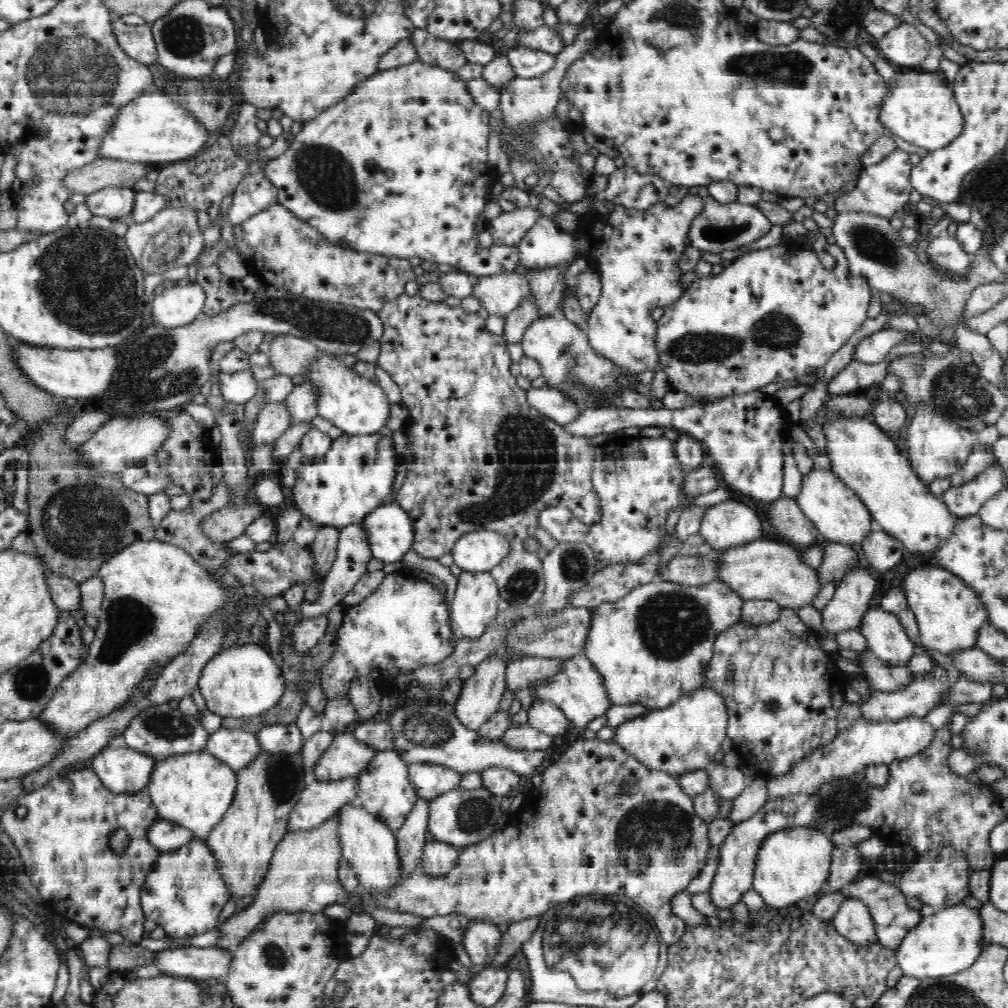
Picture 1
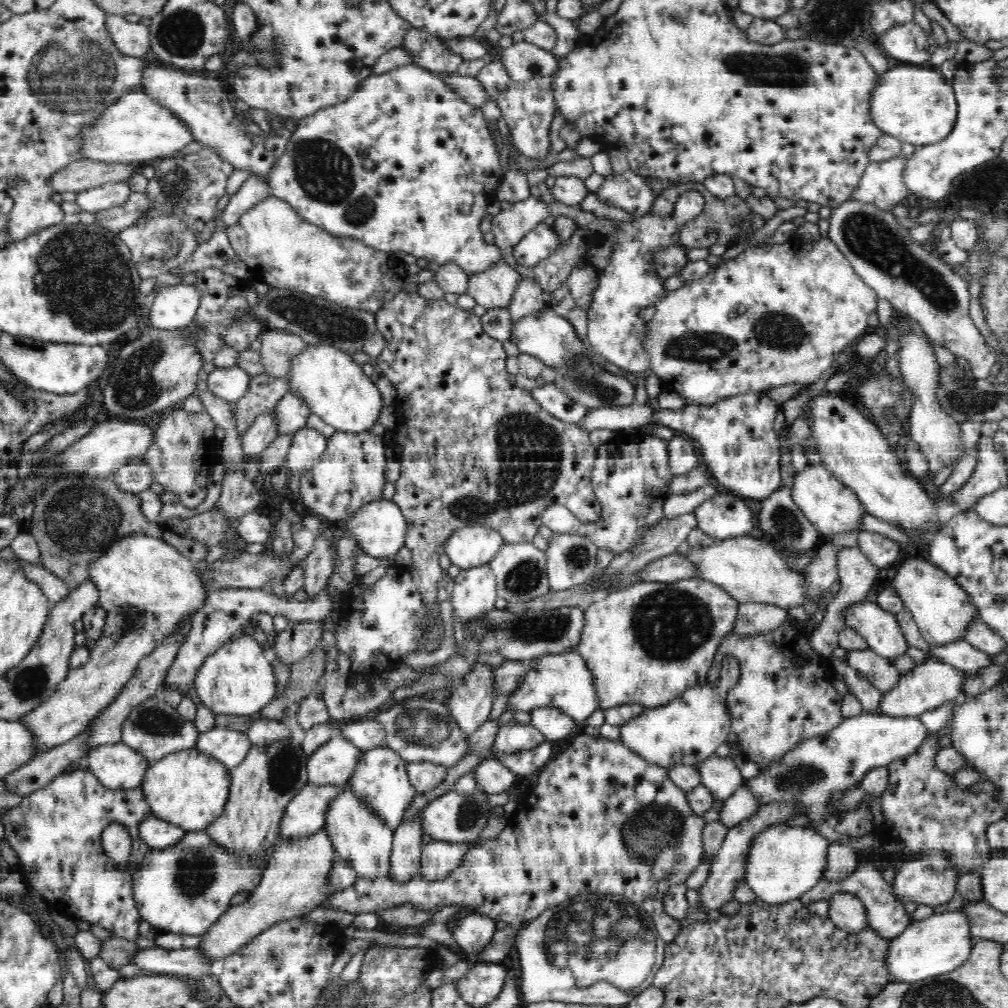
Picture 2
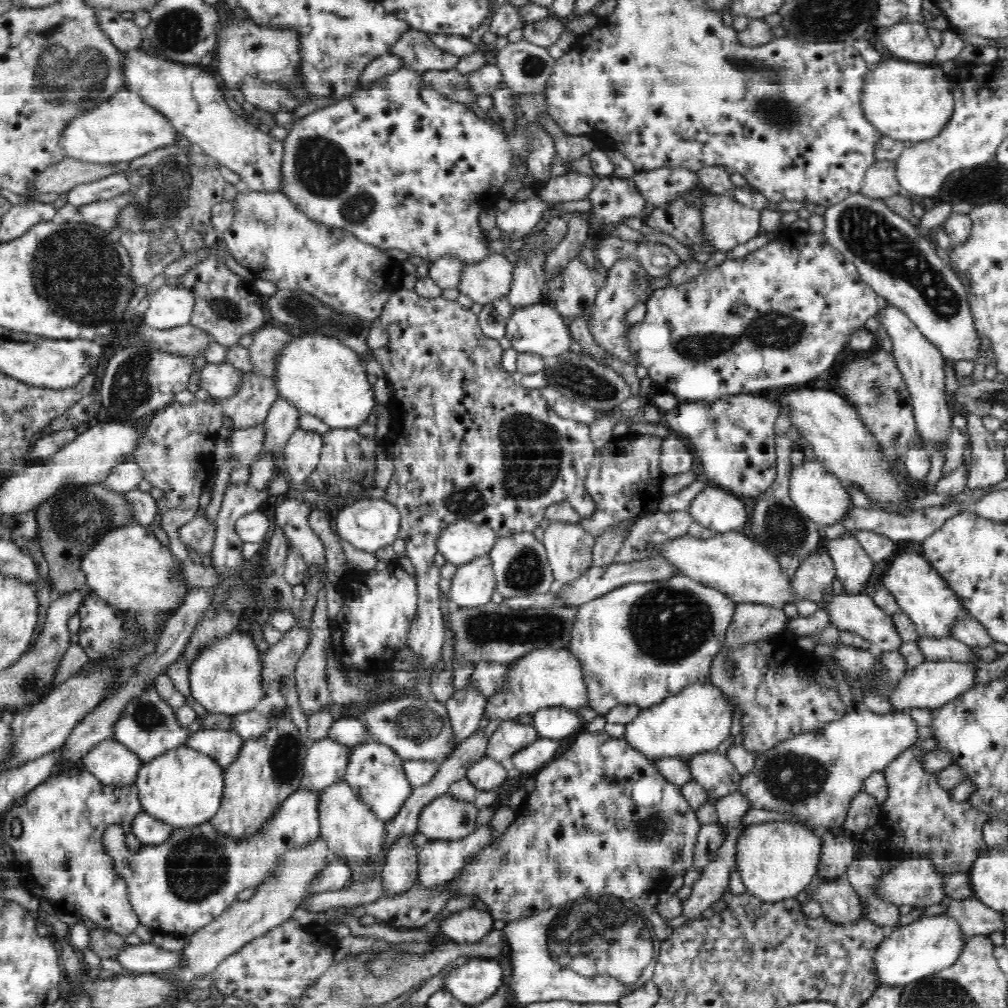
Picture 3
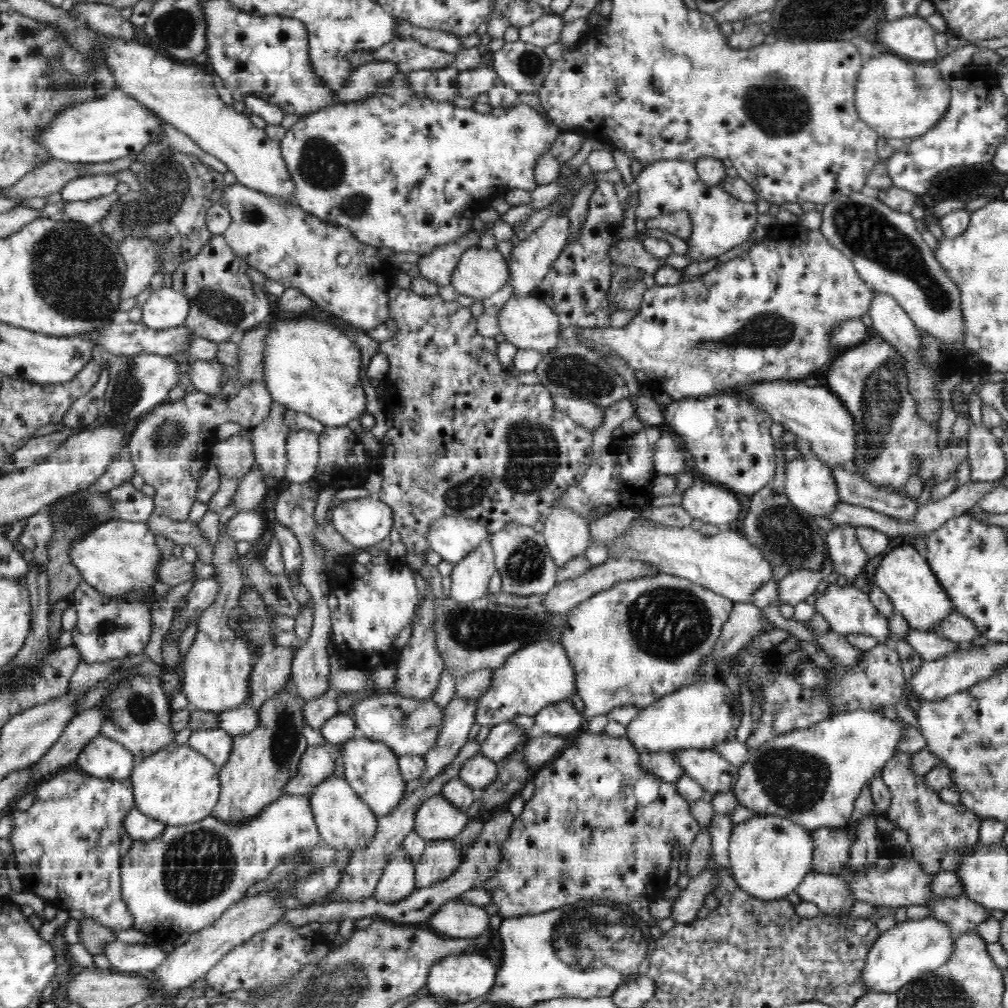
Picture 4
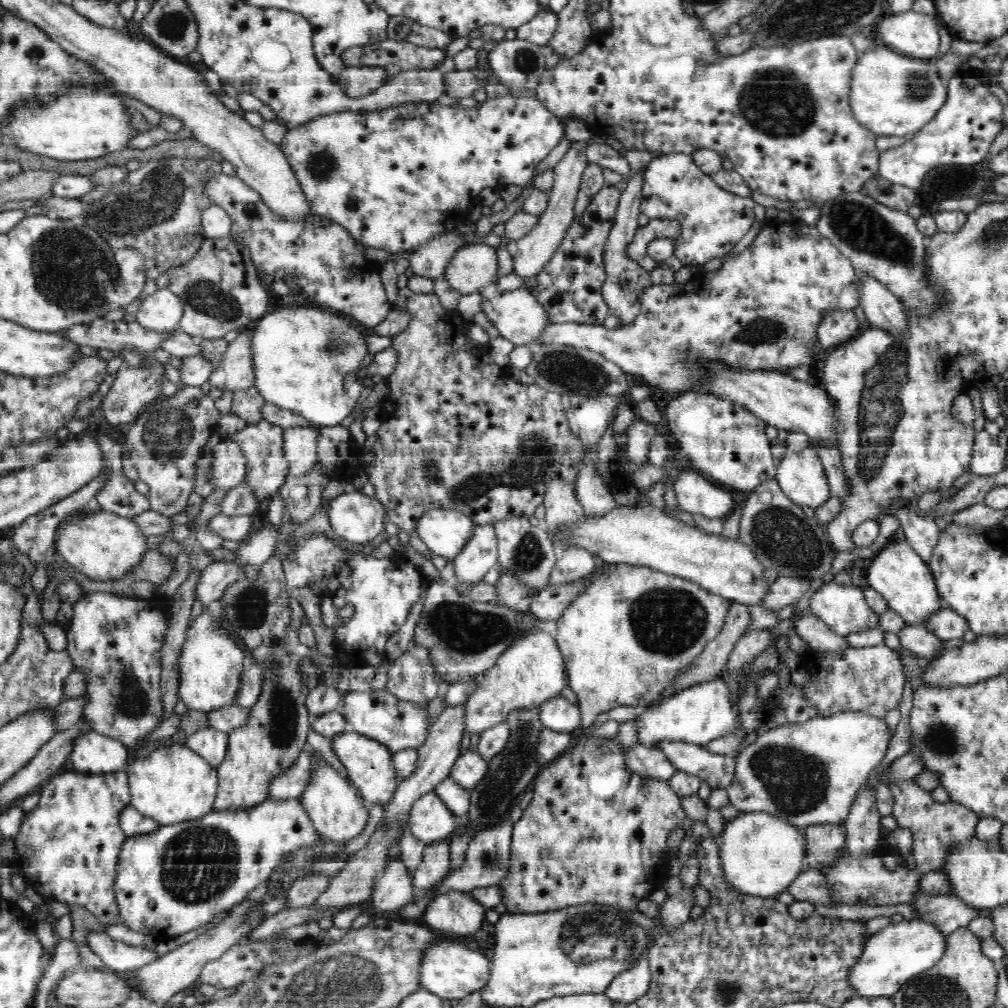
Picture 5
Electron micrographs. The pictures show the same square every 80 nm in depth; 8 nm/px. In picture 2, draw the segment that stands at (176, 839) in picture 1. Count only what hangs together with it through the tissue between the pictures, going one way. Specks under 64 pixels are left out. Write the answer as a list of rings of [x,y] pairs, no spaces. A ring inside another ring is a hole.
[[[150,816],[141,824],[141,840],[152,849],[172,847],[186,834],[180,826]]]

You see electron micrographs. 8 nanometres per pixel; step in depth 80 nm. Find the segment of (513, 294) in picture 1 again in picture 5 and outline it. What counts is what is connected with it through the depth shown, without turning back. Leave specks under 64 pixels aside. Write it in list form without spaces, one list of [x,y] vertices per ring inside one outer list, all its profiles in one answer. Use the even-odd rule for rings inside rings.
[[[483,242],[468,243],[454,252],[445,266],[444,278],[462,294],[481,292],[497,281],[496,249]]]

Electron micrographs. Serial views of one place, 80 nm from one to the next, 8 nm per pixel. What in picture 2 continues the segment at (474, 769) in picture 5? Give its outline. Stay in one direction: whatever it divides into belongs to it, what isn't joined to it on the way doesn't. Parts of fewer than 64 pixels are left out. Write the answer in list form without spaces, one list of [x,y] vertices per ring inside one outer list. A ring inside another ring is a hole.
[[[484,759],[472,772],[477,782],[477,788],[486,795],[506,792],[517,775],[512,772],[500,759]]]

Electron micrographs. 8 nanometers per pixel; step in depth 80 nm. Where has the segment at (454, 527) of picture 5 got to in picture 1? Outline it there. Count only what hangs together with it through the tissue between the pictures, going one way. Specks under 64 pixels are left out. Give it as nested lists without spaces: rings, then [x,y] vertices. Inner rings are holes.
[[[471,531],[458,539],[450,551],[462,570],[486,572],[500,566],[513,548],[512,542],[496,531]]]

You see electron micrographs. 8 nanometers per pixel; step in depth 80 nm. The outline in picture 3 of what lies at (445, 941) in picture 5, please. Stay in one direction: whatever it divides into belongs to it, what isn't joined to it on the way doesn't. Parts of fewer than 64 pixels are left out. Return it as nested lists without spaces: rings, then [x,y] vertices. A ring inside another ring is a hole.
[[[469,959],[452,969],[441,989],[448,989],[454,998],[466,1005],[477,1006],[502,988],[502,966],[493,959]]]

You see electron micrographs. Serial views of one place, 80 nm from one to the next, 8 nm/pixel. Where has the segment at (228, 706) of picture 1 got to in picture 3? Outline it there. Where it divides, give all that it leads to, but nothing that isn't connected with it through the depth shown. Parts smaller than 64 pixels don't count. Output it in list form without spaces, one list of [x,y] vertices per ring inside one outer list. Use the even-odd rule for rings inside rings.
[[[236,635],[226,644],[216,641],[204,647],[189,666],[190,694],[211,713],[238,715],[252,711],[268,695],[262,681],[264,662],[262,648],[250,636]]]

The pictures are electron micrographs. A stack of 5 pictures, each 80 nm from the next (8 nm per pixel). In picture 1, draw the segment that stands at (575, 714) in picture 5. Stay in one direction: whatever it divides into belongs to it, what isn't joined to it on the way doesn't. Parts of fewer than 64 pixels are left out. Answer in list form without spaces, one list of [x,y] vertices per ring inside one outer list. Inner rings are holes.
[[[533,702],[528,710],[528,724],[548,736],[563,735],[572,726],[563,710],[551,702]]]

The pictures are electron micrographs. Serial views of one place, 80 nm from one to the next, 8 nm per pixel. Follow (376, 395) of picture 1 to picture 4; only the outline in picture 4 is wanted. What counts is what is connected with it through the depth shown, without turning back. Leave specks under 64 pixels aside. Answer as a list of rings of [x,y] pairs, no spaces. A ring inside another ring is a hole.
[[[273,316],[264,340],[262,380],[273,402],[296,412],[304,412],[327,427],[344,427],[366,406],[360,384],[362,354],[343,328],[317,318]]]

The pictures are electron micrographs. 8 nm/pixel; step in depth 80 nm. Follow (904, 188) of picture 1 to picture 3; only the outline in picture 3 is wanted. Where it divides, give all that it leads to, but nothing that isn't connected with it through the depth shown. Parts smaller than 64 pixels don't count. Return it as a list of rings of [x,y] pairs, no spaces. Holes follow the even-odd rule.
[[[876,161],[866,170],[859,194],[866,198],[884,200],[901,194],[901,184],[897,181],[895,161]]]

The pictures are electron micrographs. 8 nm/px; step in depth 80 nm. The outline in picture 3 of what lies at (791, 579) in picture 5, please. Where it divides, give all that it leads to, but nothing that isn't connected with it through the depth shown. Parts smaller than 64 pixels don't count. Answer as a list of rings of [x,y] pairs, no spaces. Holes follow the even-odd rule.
[[[826,548],[801,561],[794,574],[794,593],[797,601],[820,601],[825,590],[832,588],[832,581],[837,578],[835,564]]]

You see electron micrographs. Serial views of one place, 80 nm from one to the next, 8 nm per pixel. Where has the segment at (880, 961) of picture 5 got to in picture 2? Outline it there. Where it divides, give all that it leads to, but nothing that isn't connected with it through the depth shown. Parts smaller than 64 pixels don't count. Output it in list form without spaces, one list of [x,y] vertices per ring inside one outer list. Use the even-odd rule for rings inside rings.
[[[955,910],[934,913],[928,918],[912,922],[902,935],[890,942],[889,976],[894,981],[913,983],[952,973],[968,960],[974,943],[972,922],[965,912]]]

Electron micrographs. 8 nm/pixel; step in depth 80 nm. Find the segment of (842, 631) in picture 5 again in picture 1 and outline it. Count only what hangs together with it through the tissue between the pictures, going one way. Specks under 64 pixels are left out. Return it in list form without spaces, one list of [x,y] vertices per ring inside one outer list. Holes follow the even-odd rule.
[[[869,608],[860,631],[867,640],[867,650],[892,666],[908,666],[913,658],[914,646],[911,637],[902,626],[897,613],[882,608]]]

